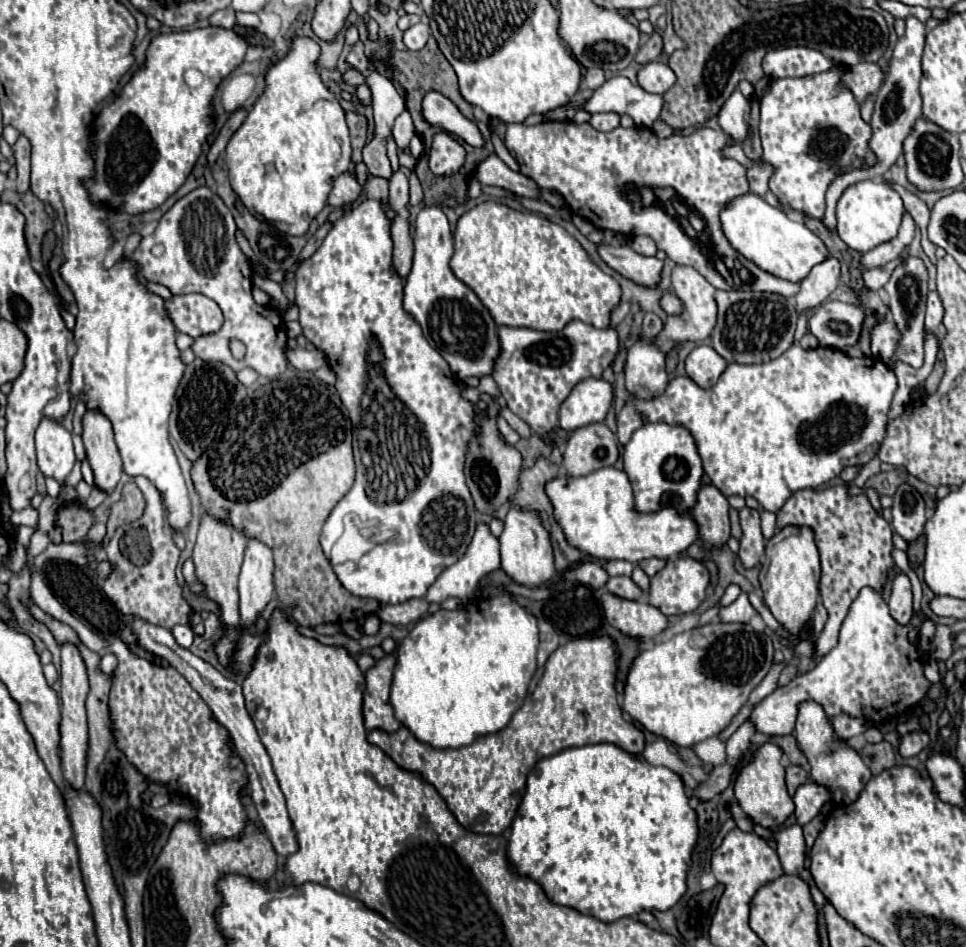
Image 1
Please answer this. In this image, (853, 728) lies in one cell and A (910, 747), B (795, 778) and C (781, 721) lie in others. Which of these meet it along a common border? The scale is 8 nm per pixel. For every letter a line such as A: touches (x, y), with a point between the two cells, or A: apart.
A: apart
B: apart
C: touches (851, 716)

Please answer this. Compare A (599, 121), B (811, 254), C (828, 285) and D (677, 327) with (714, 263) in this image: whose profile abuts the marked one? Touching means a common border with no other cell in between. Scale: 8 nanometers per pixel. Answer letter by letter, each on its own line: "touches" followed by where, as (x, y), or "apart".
A: touches (602, 130)
B: touches (742, 254)
C: touches (798, 289)
D: touches (699, 273)

